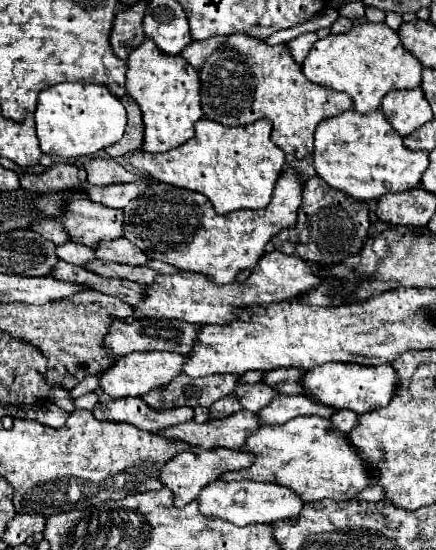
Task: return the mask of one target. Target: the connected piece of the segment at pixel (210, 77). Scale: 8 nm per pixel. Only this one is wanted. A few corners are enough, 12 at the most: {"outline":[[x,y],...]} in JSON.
{"outline":[[234,33],[200,69],[204,117],[270,119],[296,159],[350,97],[286,45]]}

